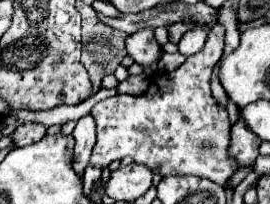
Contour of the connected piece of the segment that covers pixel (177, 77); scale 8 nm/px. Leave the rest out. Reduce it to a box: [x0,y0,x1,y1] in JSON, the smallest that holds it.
[91,24,237,188]

